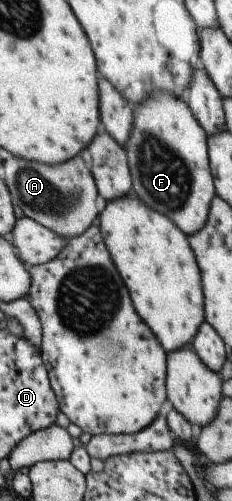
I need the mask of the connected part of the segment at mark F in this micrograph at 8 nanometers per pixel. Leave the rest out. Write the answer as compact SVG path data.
M153 91L140 103L132 105L133 128L125 141L126 158L129 160L130 177L133 179L131 193L139 197L147 206L155 210L163 210L163 214L171 214L183 234L193 234L206 222L208 206L213 195L213 177L210 173L206 149L206 134L198 120L191 114L183 97L171 91Z

